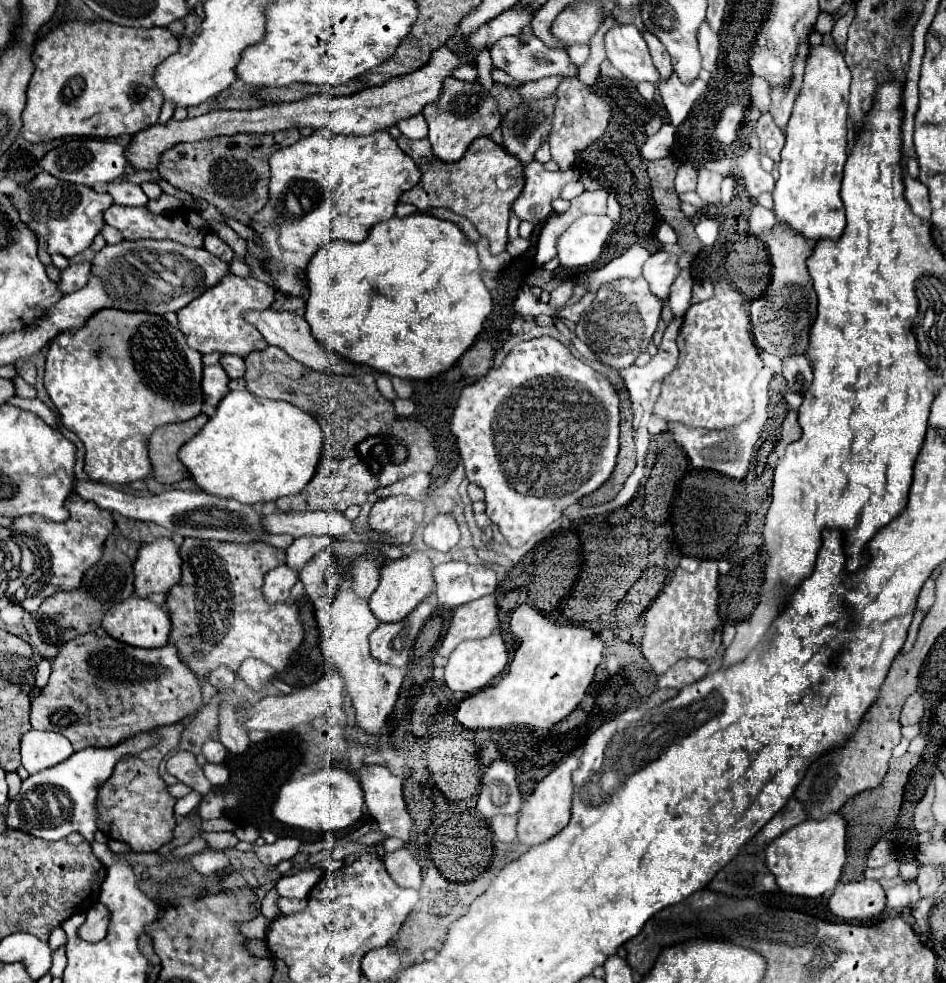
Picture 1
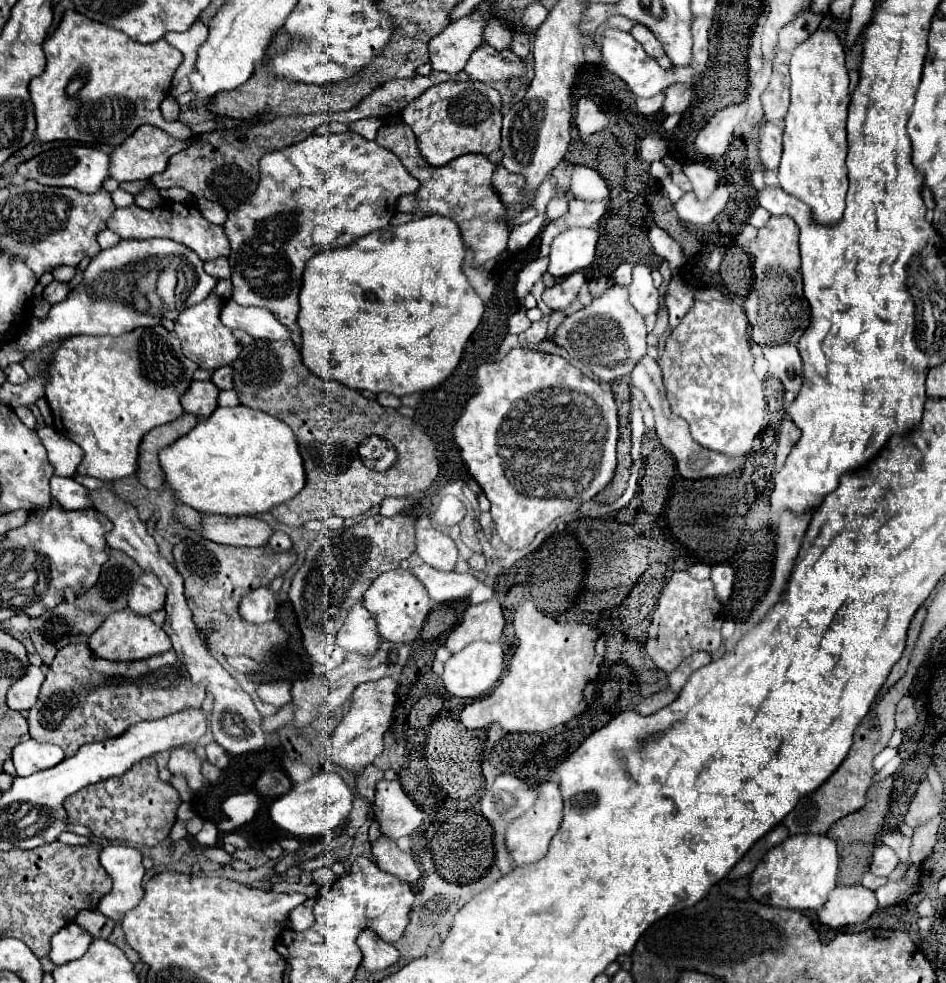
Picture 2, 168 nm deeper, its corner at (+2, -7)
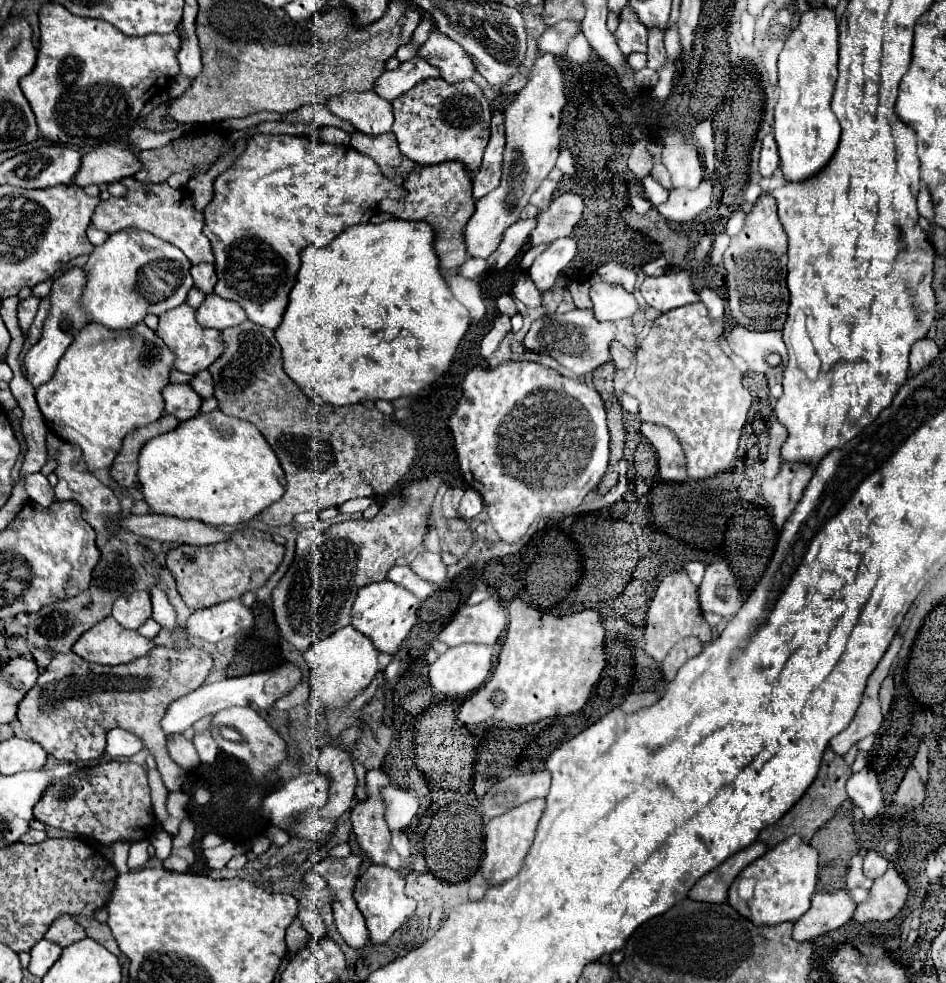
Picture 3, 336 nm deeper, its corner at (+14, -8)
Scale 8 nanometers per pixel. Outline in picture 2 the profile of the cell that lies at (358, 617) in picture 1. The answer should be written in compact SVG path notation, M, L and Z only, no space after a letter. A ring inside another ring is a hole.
M378 679L372 683L360 683L356 691L352 693L350 711L344 715L334 735L326 741L322 755L338 763L340 767L356 771L356 773L362 771L368 763L372 763L376 755L380 755L384 749L382 737L390 727L392 711L396 705L396 687L398 687L396 679Z

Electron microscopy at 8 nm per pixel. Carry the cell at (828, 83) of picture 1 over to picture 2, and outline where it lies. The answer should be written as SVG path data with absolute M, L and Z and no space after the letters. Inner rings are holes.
M816 31L798 45L790 59L790 77L792 77L792 101L788 115L784 119L784 151L778 167L780 187L806 203L810 207L810 217L820 225L836 225L844 213L844 197L848 189L848 171L846 171L846 115L848 115L848 71L844 67L844 47L840 45L836 33Z

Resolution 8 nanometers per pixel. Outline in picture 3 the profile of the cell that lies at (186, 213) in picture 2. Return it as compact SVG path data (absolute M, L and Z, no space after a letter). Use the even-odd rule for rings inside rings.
M122 178L120 182L126 186L126 194L122 198L108 198L106 202L98 204L92 216L92 224L96 228L108 234L114 234L124 228L140 228L178 246L192 264L214 262L212 246L208 244L208 238L202 234L202 212L196 210L192 196L184 188L172 188L168 186L168 182L142 184L134 178Z

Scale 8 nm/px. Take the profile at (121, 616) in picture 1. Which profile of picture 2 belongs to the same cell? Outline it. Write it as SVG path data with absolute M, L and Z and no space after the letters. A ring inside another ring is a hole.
M128 607L120 609L106 617L106 621L94 631L88 645L98 657L110 659L110 661L138 661L144 657L152 657L156 653L164 653L170 649L170 639L164 633L162 627L158 627L150 617L136 615Z

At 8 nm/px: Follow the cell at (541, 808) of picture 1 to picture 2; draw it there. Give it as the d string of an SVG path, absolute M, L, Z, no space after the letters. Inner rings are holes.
M546 781L540 785L538 789L538 799L536 803L526 811L526 815L514 819L508 829L506 829L506 845L508 851L514 859L514 865L526 865L526 863L534 863L538 859L542 859L548 851L548 845L552 841L552 837L556 835L558 827L562 823L562 795L560 795L560 787L554 781Z

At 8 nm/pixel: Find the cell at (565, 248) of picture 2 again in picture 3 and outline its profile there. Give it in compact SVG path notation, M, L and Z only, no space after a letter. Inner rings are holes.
M572 238L554 240L530 266L528 274L534 280L540 292L546 292L554 286L558 274L570 264L576 254L576 242Z

